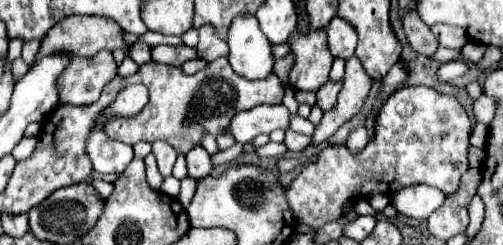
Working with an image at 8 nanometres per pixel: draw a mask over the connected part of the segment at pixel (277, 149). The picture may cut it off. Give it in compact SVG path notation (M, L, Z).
M268 142L264 146L258 146L256 150L258 158L280 158L286 154L286 146L284 144L276 144L276 142Z

